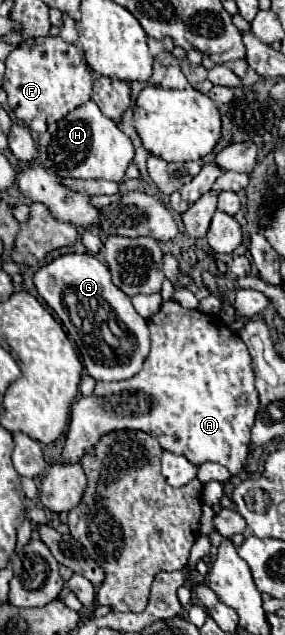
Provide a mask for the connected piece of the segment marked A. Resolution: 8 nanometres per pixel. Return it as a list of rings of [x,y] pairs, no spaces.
[[[172,299],[164,301],[158,313],[148,319],[148,327],[152,349],[142,371],[126,381],[98,381],[92,395],[80,397],[72,403],[70,427],[60,463],[74,463],[74,459],[80,461],[82,455],[94,449],[94,443],[98,443],[98,439],[110,431],[138,429],[156,437],[166,451],[184,455],[194,465],[214,461],[224,465],[232,475],[240,473],[248,457],[250,429],[258,411],[258,391],[254,387],[254,371],[248,347],[220,317],[200,313],[196,309],[184,309]]]

